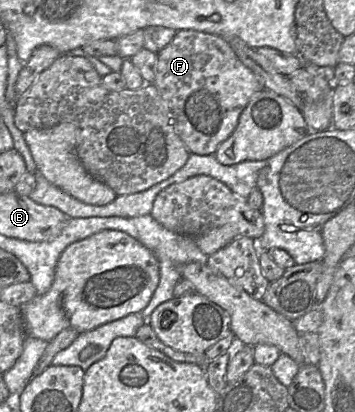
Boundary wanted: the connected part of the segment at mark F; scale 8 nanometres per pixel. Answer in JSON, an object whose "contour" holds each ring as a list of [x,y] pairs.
{"contour":[[[179,30],[159,53],[154,85],[167,103],[170,122],[190,154],[211,155],[236,129],[251,97],[263,88],[257,76],[218,35]]]}

